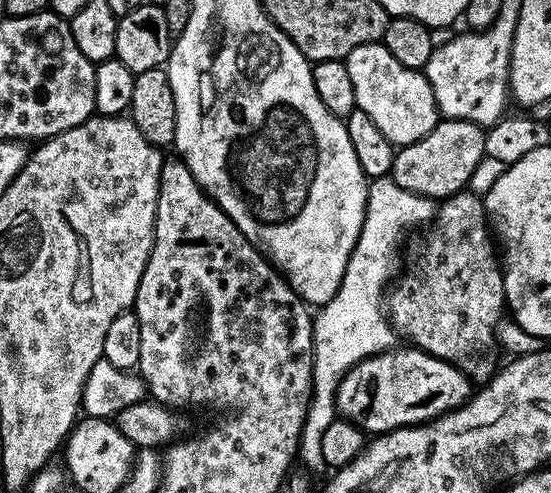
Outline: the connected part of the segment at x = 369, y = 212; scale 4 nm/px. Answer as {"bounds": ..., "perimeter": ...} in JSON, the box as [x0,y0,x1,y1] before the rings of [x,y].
{"bounds":[298,177,435,469],"perimeter":[[[389,177],[373,180],[367,186],[364,225],[348,257],[340,289],[336,289],[334,296],[317,308],[318,315],[316,311],[313,316],[314,389],[310,392],[310,404],[298,442],[300,463],[304,466],[320,469],[326,467],[324,452],[320,448],[324,432],[336,417],[334,392],[338,390],[339,381],[360,361],[364,361],[370,355],[380,355],[395,346],[396,332],[390,326],[390,320],[384,310],[384,296],[391,282],[390,274],[398,267],[398,242],[405,231],[410,231],[421,223],[429,224],[435,214],[435,200],[408,193],[408,189],[400,189],[400,185],[396,185]]]}

